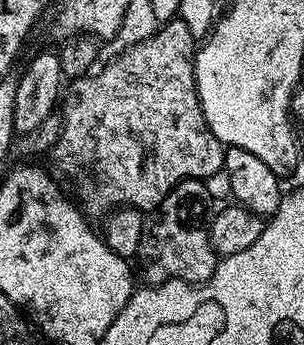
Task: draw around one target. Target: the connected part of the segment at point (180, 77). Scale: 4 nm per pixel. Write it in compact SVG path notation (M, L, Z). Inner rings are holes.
M178 17L164 22L155 35L147 40L141 41L128 48L127 51L116 57L115 62L108 63L106 66L98 68L99 75L88 73L82 79L74 80L66 92L65 98L61 103L61 132L59 143L53 150L53 156L56 157L59 167L65 174L71 175L73 182L77 183L79 189L78 202L82 210L88 216L100 215L106 217L111 214L113 209L121 207L135 207L138 211L150 213L159 206L159 202L175 188L175 184L182 179L201 179L210 180L210 175L220 174L223 171L223 153L224 144L219 142L218 137L210 129L205 121L203 110L199 108L199 94L195 84L195 53L197 50L197 40L189 33L189 25L181 21Z

